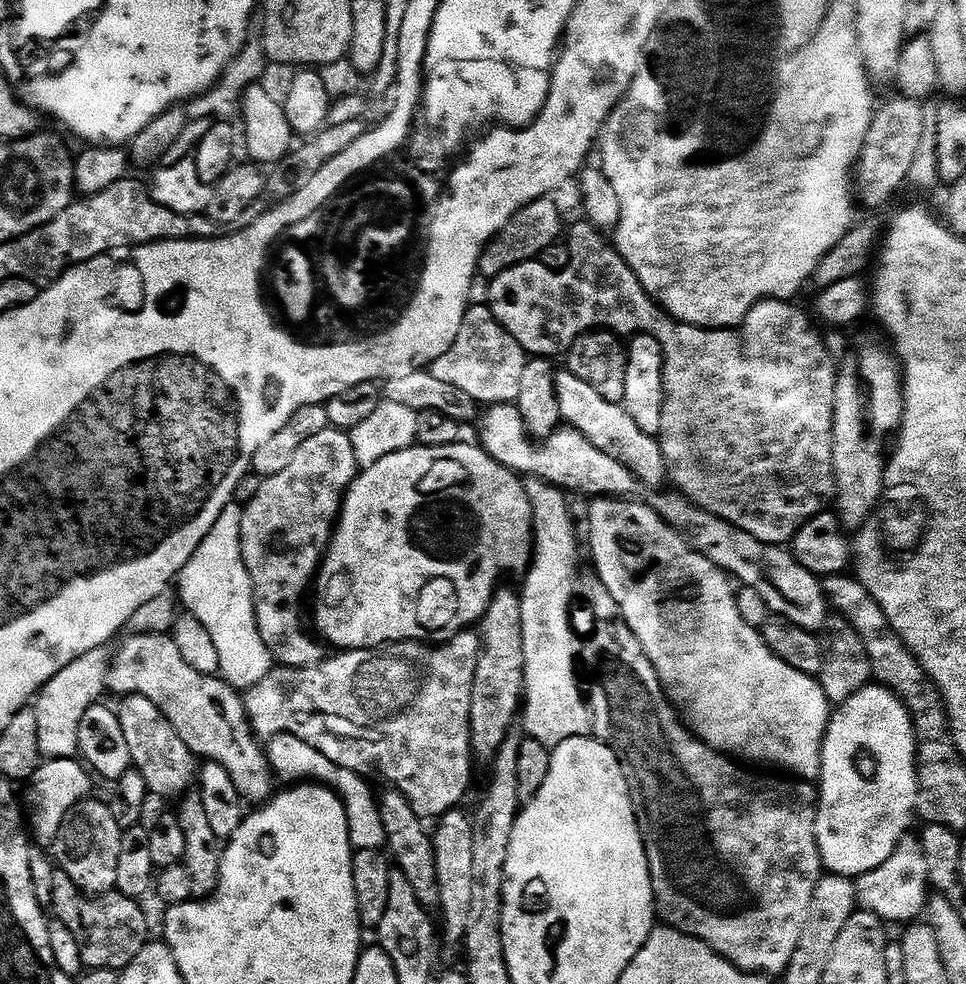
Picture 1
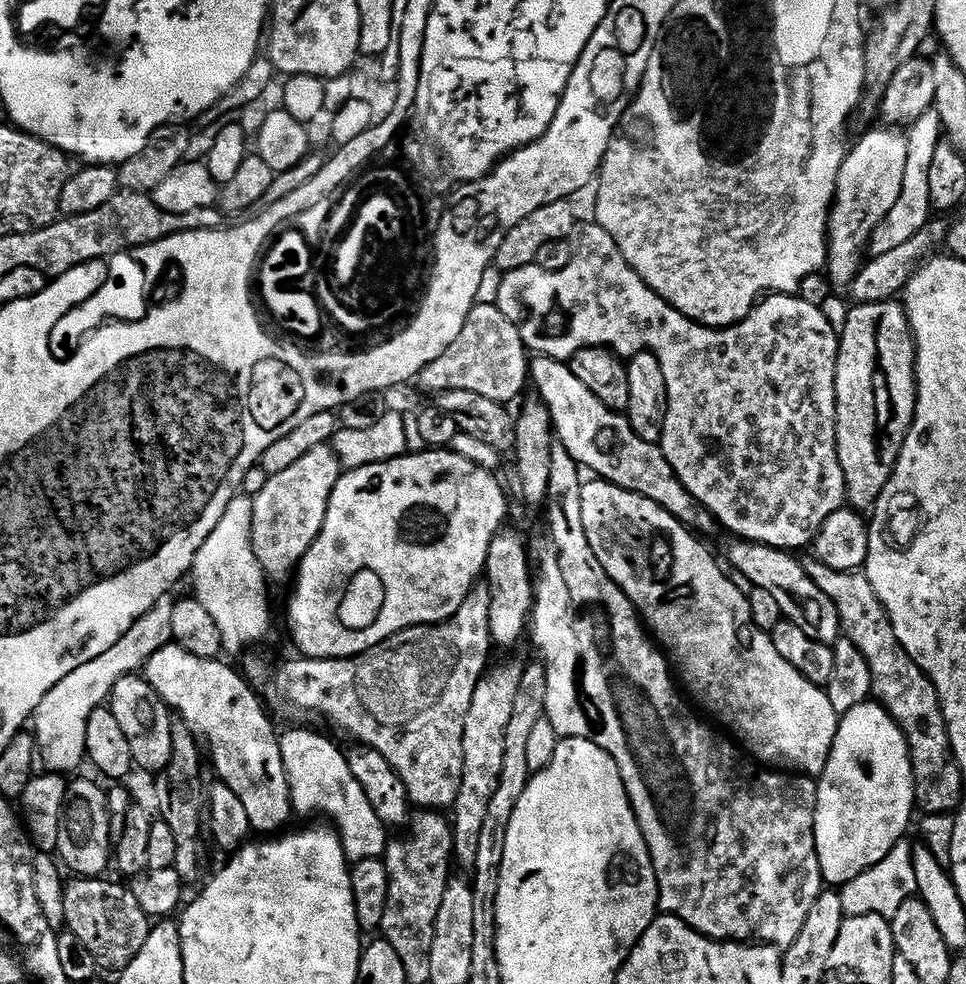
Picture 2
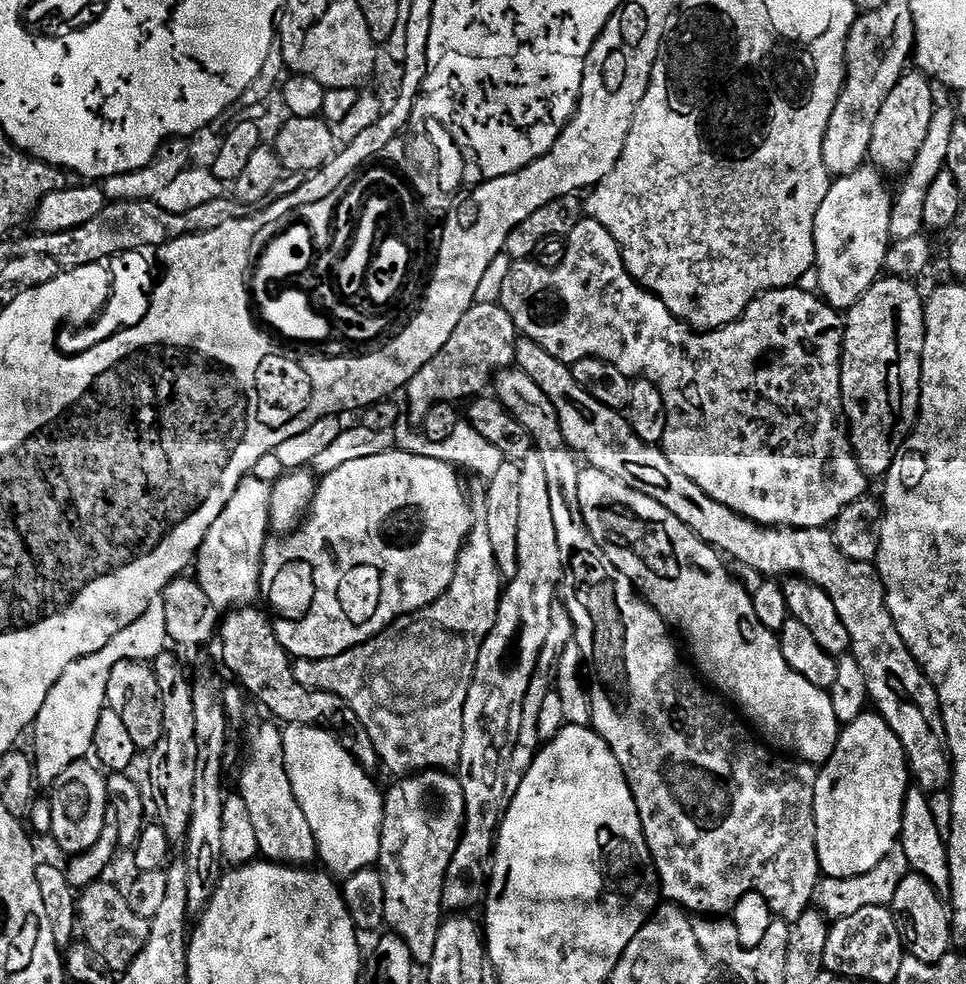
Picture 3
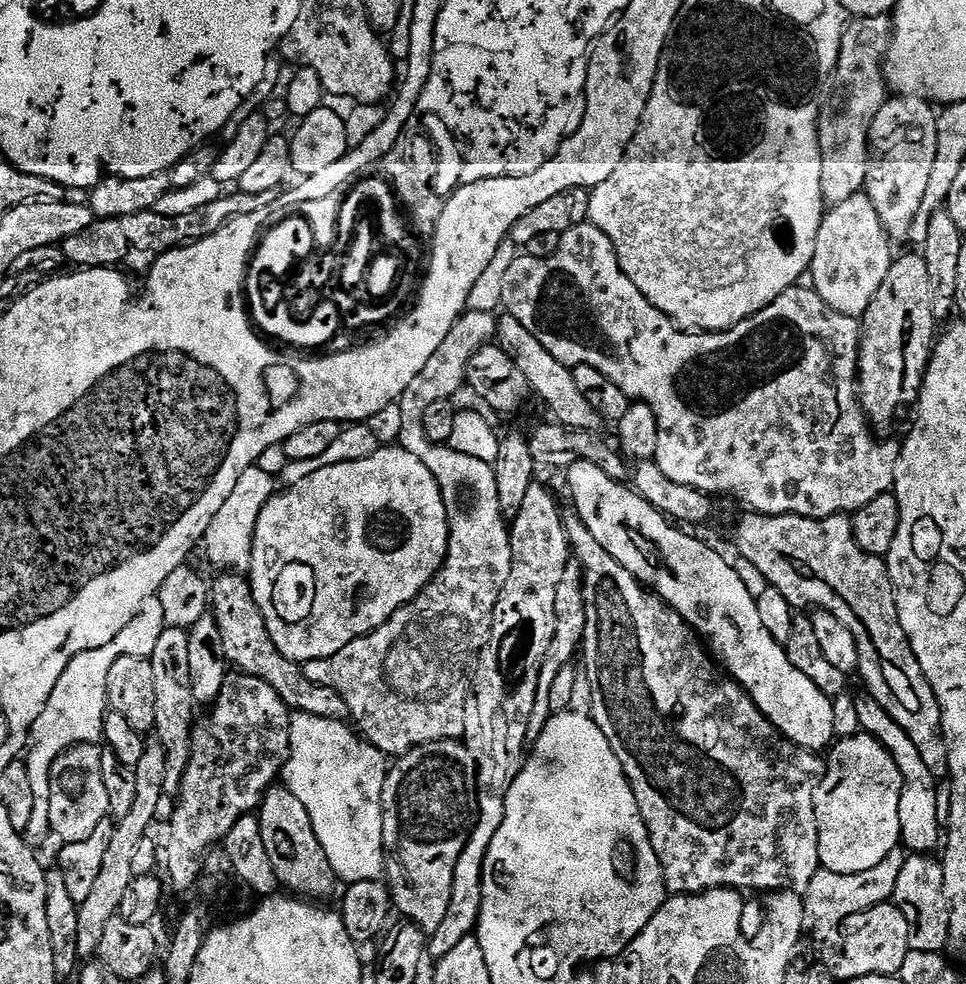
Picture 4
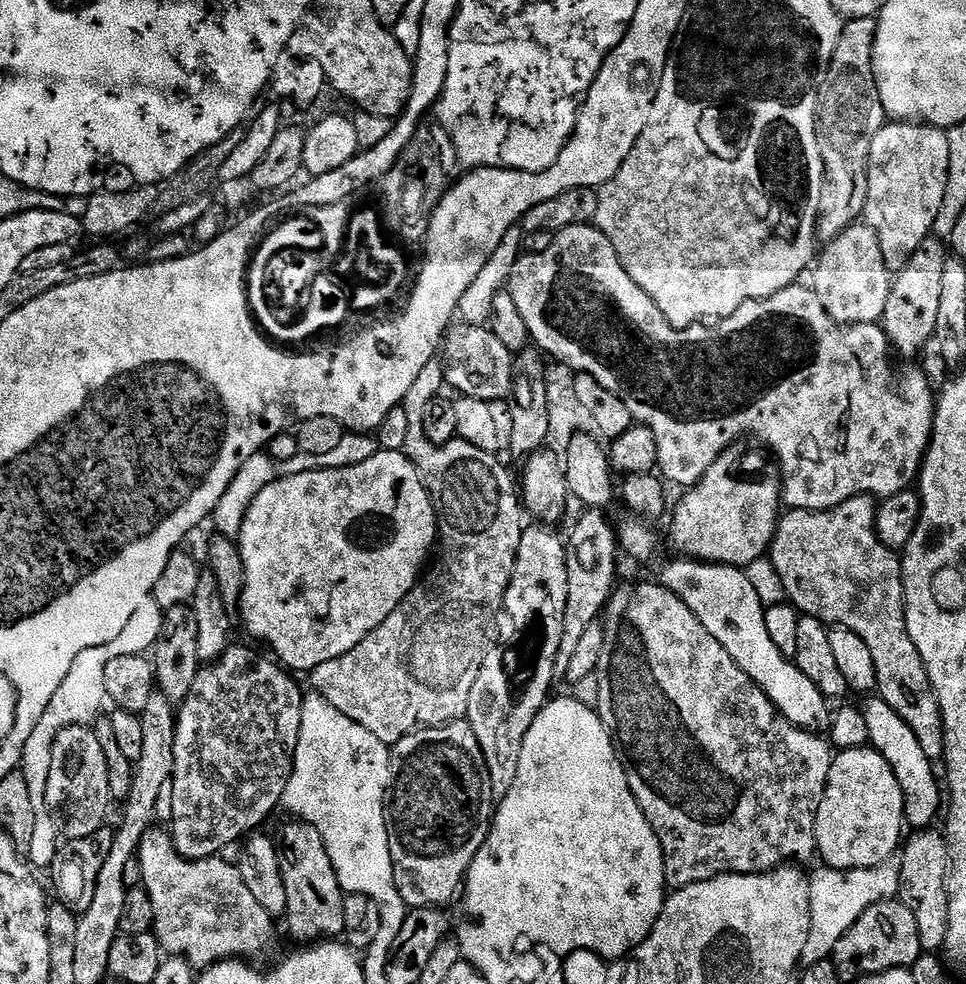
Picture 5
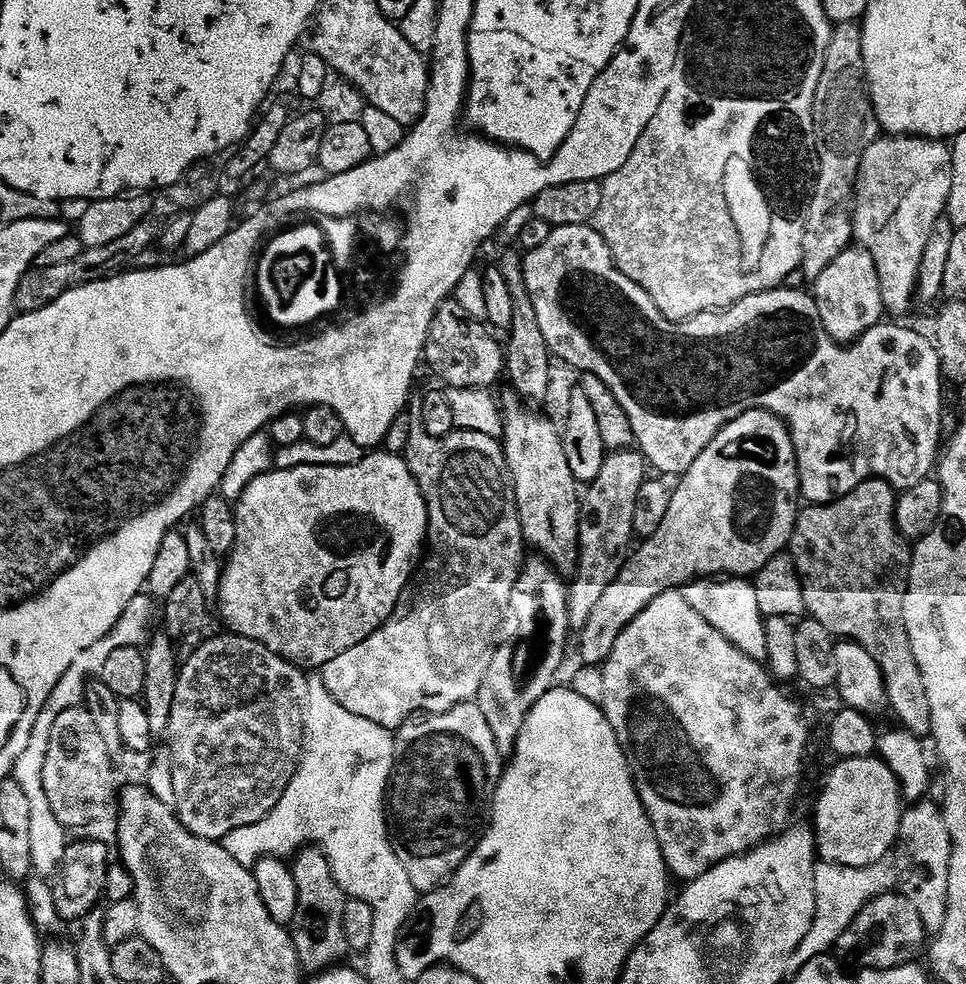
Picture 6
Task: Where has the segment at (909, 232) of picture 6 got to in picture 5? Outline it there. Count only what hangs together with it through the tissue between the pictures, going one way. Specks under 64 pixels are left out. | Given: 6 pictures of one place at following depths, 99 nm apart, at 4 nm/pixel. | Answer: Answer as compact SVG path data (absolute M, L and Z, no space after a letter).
M888 122L872 139L868 155L866 222L878 234L889 272L901 272L922 242L933 235L942 208L948 170L948 132L933 124Z

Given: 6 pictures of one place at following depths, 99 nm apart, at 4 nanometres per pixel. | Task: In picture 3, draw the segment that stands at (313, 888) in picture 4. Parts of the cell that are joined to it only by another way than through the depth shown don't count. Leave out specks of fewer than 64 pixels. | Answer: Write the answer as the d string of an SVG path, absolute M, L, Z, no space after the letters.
M264 724L248 736L248 757L240 772L238 794L250 809L260 856L265 861L285 866L312 866L318 860L316 832L310 830L310 822L306 822L306 814L302 814L302 806L294 798L294 786L290 786L284 761L284 733L272 724Z

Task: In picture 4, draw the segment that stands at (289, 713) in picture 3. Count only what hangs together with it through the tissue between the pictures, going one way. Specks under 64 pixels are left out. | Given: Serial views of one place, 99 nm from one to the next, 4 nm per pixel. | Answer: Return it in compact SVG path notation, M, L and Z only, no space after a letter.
M224 570L217 576L220 577L210 584L210 615L218 622L229 665L245 676L262 678L262 682L274 686L293 713L305 712L318 718L347 721L348 707L342 694L338 694L338 690L330 690L330 686L310 682L303 667L278 650L274 638L270 638L266 618L262 618L262 610L258 610L258 602L254 602L251 579L236 570Z

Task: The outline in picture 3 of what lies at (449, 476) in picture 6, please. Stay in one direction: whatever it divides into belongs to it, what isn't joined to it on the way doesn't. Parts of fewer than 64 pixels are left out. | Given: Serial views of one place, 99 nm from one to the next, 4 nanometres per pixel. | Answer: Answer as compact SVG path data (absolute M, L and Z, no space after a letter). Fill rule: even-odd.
M473 304L470 310L454 326L454 334L450 334L450 342L414 374L414 378L404 389L406 395L406 416L423 425L426 414L434 405L442 403L459 403L465 394L468 398L481 395L487 385L493 383L497 372L511 368L516 362L516 341L518 333L510 314L501 304ZM483 522L473 523L468 542L460 551L454 578L442 598L416 612L399 616L373 640L367 640L365 644L359 644L334 658L296 660L292 665L294 678L315 692L338 694L338 698L345 700L350 710L358 714L362 726L366 726L383 767L388 767L393 777L403 778L429 770L455 769L462 754L466 698L470 694L474 670L478 666L478 654L498 618L501 595L502 577L494 558L490 530L486 530Z

